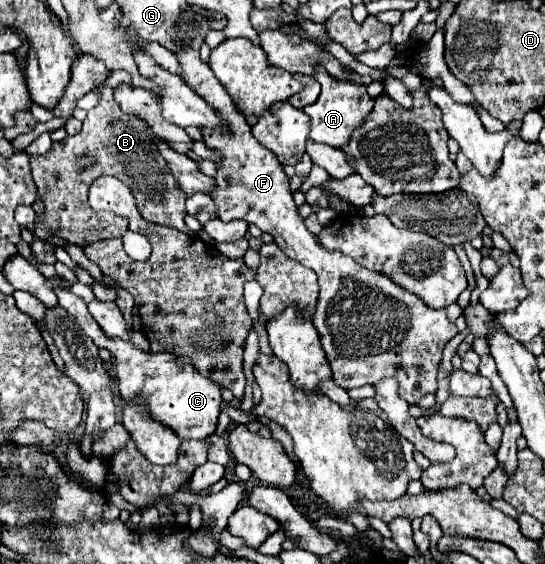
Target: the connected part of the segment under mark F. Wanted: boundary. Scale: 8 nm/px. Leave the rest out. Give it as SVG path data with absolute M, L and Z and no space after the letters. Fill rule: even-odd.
M187 49L177 51L175 55L179 59L179 71L185 75L185 83L217 111L229 129L227 133L203 131L207 147L215 147L223 155L215 175L217 191L213 193L217 217L223 221L245 219L247 223L255 223L277 241L287 257L317 273L321 293L313 325L321 335L323 351L333 369L333 381L343 389L351 389L375 383L381 377L395 377L403 399L411 405L425 393L435 393L441 353L457 333L457 327L447 319L447 311L427 307L415 293L405 291L387 279L387 275L359 267L359 263L341 251L327 251L317 235L305 227L291 191L287 189L289 179L283 173L283 165L253 137L251 127L235 109L223 85L199 59L199 51ZM415 367L423 367L423 371L419 373Z

